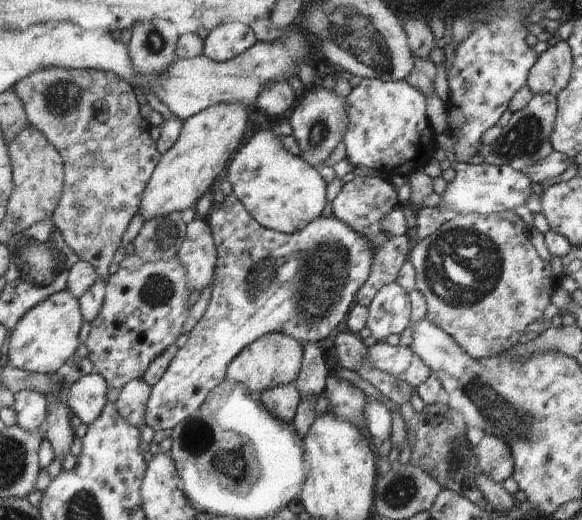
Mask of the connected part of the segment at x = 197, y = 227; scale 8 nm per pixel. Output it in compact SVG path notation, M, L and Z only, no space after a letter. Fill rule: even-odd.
M196 217L186 224L186 237L178 252L187 277L187 289L202 293L207 288L217 261L215 241L208 221Z

